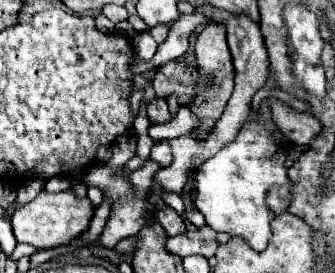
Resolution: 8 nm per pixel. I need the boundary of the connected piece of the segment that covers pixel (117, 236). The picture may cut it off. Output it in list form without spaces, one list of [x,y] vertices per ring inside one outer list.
[[[97,163],[85,173],[85,183],[89,187],[99,187],[103,191],[103,195],[111,201],[111,213],[109,213],[107,225],[101,233],[101,245],[113,249],[121,239],[127,239],[127,237],[133,237],[139,233],[139,229],[145,225],[144,223],[149,218],[147,216],[151,215],[150,206],[147,201],[137,197],[137,191],[133,189],[129,171],[125,167],[121,167],[121,171],[113,171],[107,163]]]

